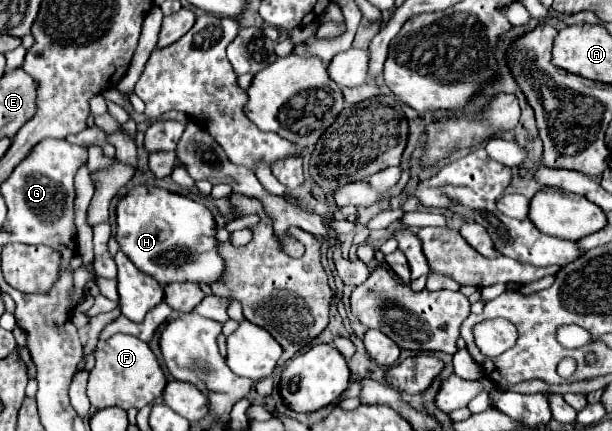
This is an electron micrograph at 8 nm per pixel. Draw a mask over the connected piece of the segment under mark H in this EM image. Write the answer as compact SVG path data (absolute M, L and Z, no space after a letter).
M137 185L117 205L117 241L121 251L161 287L175 281L217 283L223 277L225 263L217 253L219 241L215 233L217 223L205 205L167 189Z

